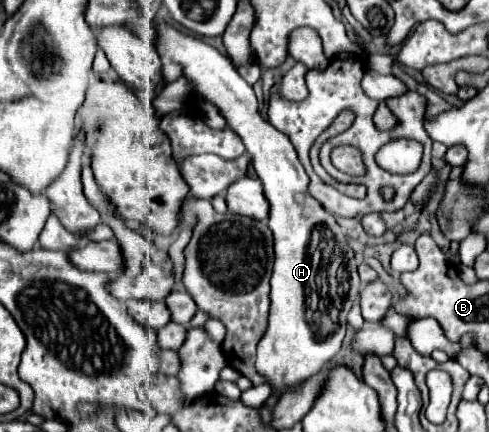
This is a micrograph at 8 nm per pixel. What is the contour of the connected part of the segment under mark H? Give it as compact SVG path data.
M161 25L157 29L157 35L159 35L157 39L159 55L169 57L171 61L179 63L183 67L183 77L195 83L195 93L211 101L227 119L227 125L243 139L247 153L253 157L253 167L263 183L265 197L271 203L269 227L275 237L275 267L273 267L273 277L271 277L269 327L257 345L257 371L267 377L267 383L277 389L277 395L283 395L287 387L309 379L309 375L315 375L317 371L321 371L339 353L341 341L345 337L347 313L353 307L355 299L359 297L359 289L361 289L355 253L347 241L347 235L335 221L335 217L329 211L325 211L325 207L321 207L321 203L313 199L313 195L309 195L307 191L309 177L305 169L301 167L291 141L287 139L287 135L273 129L271 123L267 123L259 115L253 87L237 73L237 67L211 45L203 43L201 39L193 35L179 33L177 29L169 25Z

